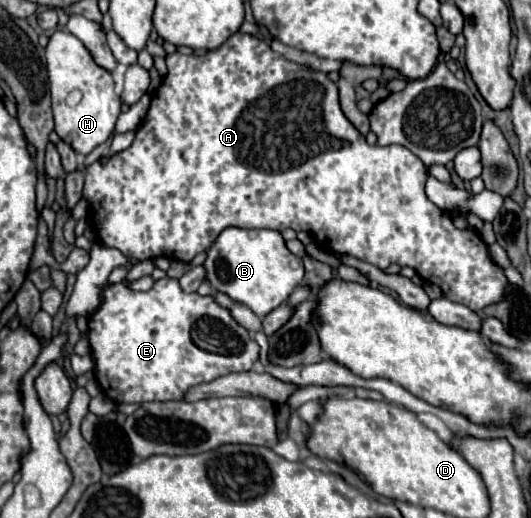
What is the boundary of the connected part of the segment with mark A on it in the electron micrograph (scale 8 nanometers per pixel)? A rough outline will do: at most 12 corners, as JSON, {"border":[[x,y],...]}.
{"border":[[170,53],[86,169],[96,237],[192,261],[292,227],[476,313],[508,279],[326,73]]}

